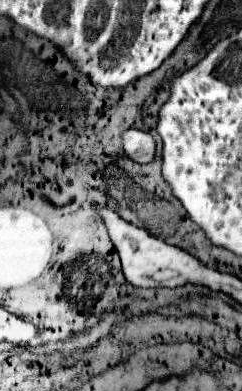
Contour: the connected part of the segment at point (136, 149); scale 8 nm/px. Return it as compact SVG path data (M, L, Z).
M128 129L122 135L124 141L124 151L128 157L136 163L152 163L156 157L156 141L152 135L138 131L138 129Z

